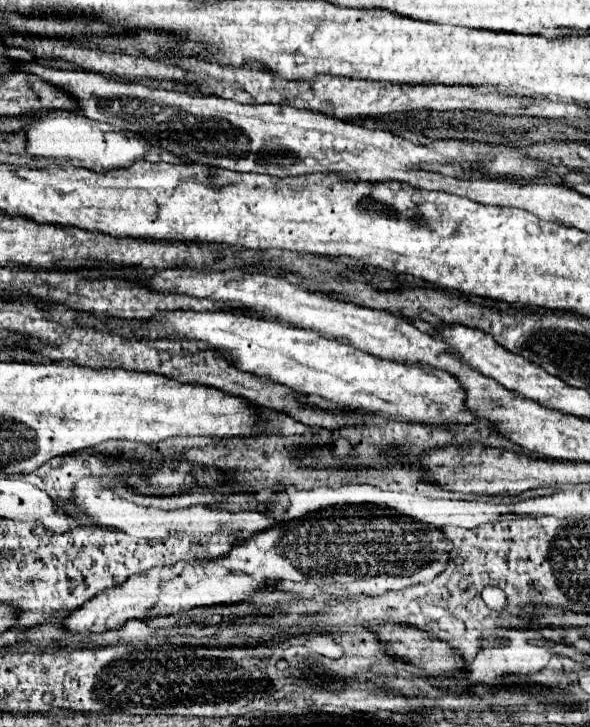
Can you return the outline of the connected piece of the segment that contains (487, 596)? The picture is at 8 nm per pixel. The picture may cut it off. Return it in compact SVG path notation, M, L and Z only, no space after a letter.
M488 586L488 588L484 588L482 596L484 596L486 606L492 608L492 610L498 610L498 612L500 612L500 610L504 610L504 608L508 606L506 596L504 596L504 592L502 592L500 588L492 588L492 586Z

